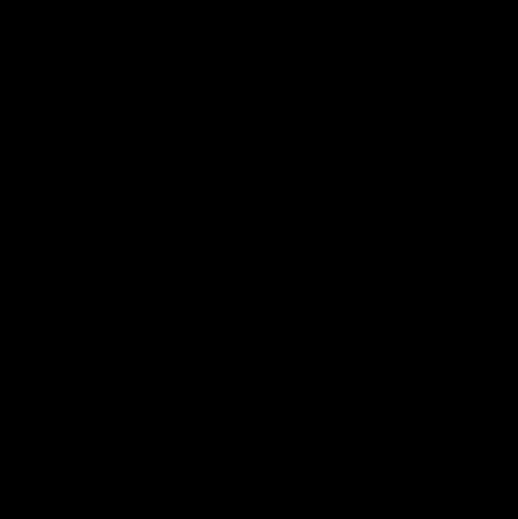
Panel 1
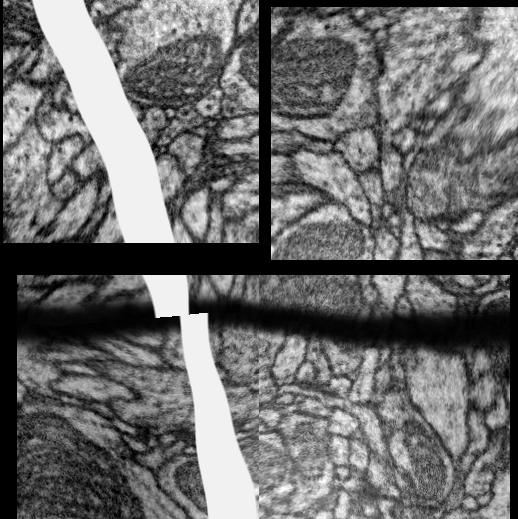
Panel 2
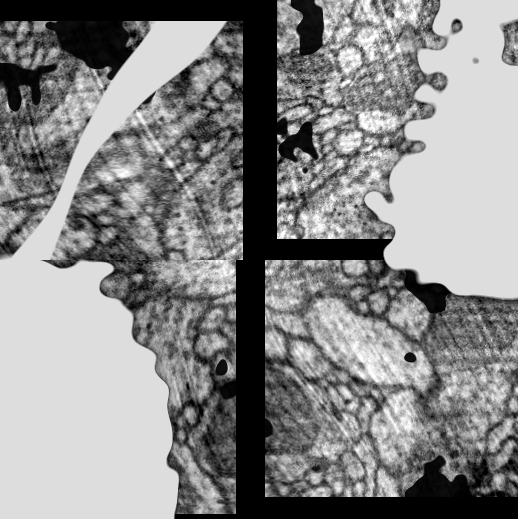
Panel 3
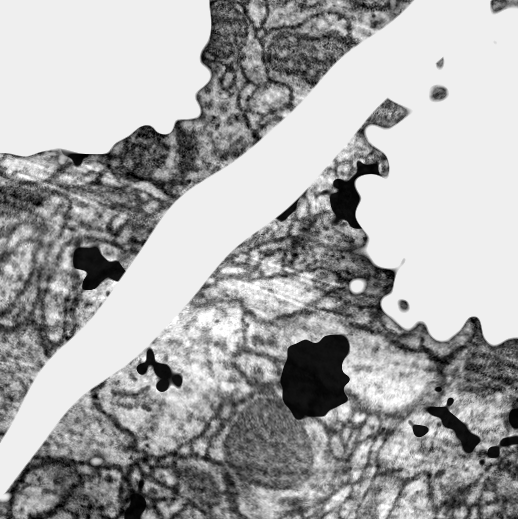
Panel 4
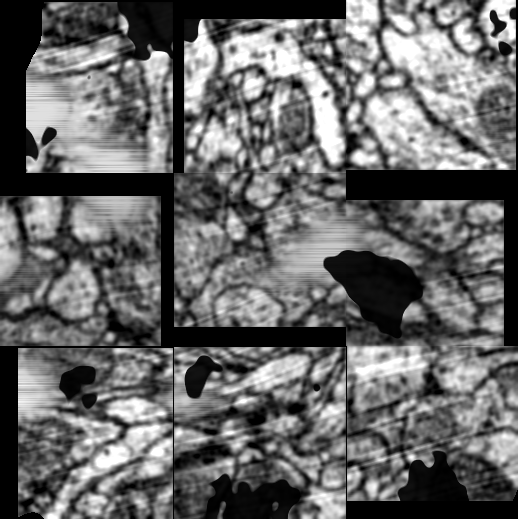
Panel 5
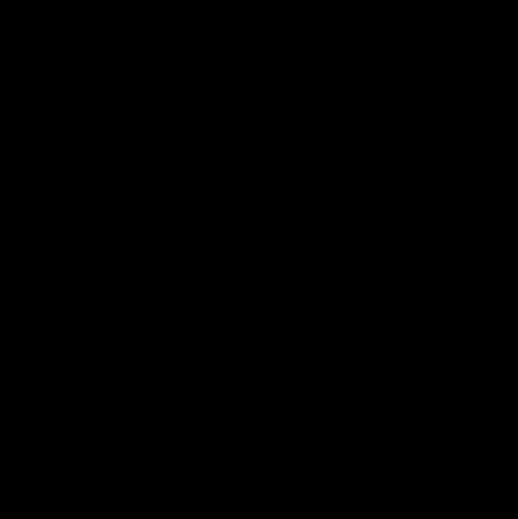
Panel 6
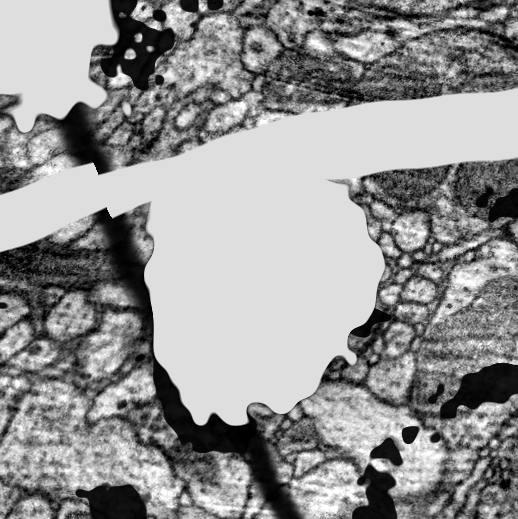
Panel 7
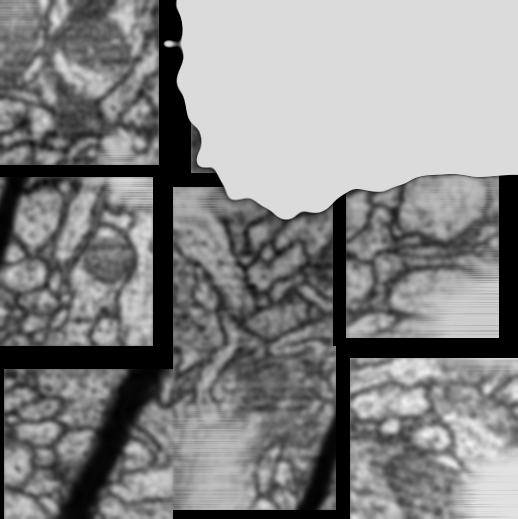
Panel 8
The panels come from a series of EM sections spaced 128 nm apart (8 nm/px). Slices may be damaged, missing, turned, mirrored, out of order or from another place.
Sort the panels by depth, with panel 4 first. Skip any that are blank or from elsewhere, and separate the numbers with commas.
4, 3, 7, 5, 8, 2

